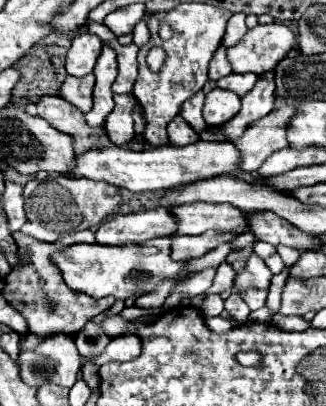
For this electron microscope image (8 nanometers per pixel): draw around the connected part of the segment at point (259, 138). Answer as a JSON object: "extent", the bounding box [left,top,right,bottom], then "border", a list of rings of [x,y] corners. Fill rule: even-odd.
{"extent":[233,105,293,171],"border":[[[279,105],[261,121],[253,121],[253,125],[249,125],[249,129],[233,141],[233,145],[241,149],[241,171],[257,171],[271,153],[289,147],[285,139],[285,125],[293,111],[293,105]]]}

